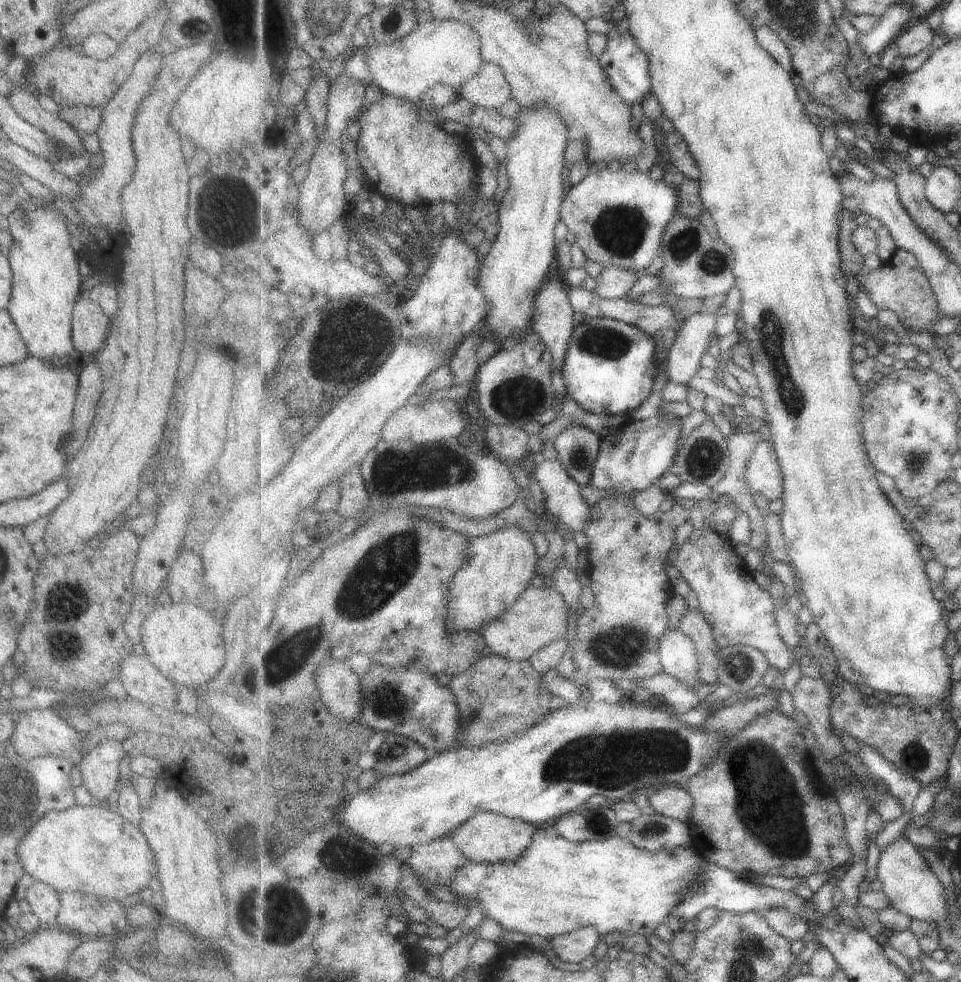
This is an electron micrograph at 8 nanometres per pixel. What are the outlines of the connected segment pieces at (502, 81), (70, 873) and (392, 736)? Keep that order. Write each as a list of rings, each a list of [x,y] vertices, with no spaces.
[[[485,62],[479,74],[462,86],[459,95],[486,109],[498,109],[511,100],[512,88],[499,65]]]
[[[75,804],[59,812],[45,812],[19,842],[16,858],[31,878],[48,884],[59,894],[62,891],[77,891],[97,898],[119,900],[127,894],[138,894],[155,876],[153,854],[141,831],[112,810],[97,805]]]
[[[385,733],[384,736],[385,740],[378,751],[379,764],[377,765],[377,775],[380,780],[388,776],[414,771],[418,766],[427,762],[432,755],[424,746],[421,746],[408,736],[397,733]]]

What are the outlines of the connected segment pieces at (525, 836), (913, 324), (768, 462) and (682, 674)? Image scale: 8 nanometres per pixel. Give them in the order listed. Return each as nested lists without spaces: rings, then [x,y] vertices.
[[[483,811],[454,830],[451,837],[469,860],[476,863],[502,863],[524,857],[533,846],[538,829],[534,824],[524,820]]]
[[[898,248],[889,262],[882,263],[874,270],[861,269],[859,280],[861,280],[860,286],[868,292],[870,300],[879,311],[889,309],[899,316],[907,328],[933,334],[935,323],[941,316],[938,298],[921,263],[912,252]]]
[[[762,440],[756,446],[757,448],[753,449],[746,461],[742,478],[752,492],[761,494],[769,502],[777,500],[777,498],[783,498],[784,482],[782,468],[780,467],[773,441]]]
[[[679,629],[664,631],[659,638],[659,663],[663,673],[690,683],[693,687],[700,682],[699,658],[692,638]]]

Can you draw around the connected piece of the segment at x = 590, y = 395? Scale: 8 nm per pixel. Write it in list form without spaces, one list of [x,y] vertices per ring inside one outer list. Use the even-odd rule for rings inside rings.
[[[584,318],[573,331],[562,366],[567,396],[585,411],[619,416],[637,410],[649,396],[658,372],[656,340],[650,333],[610,318]]]

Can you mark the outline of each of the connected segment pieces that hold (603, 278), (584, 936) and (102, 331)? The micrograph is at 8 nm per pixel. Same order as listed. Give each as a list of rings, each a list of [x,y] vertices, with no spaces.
[[[613,265],[605,267],[600,273],[594,290],[603,298],[628,298],[630,290],[637,284],[639,279],[639,274],[635,274],[633,270]]]
[[[593,925],[550,939],[556,956],[565,962],[581,962],[595,952],[602,934]]]
[[[84,293],[79,294],[72,306],[70,318],[70,339],[72,348],[81,354],[82,359],[93,356],[106,341],[110,317],[97,306],[95,301],[89,300]]]

